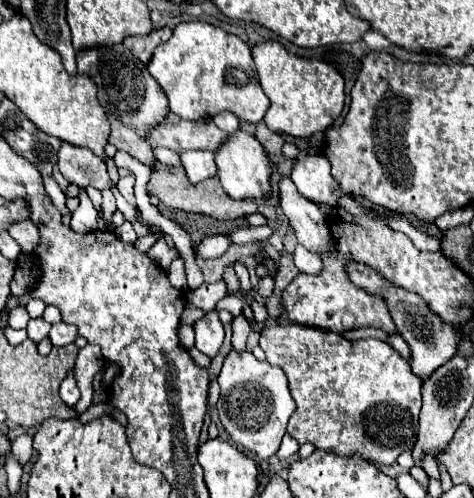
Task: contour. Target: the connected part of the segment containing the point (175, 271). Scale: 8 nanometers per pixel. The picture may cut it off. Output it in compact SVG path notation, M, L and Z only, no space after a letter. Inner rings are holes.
M178 256L178 258L174 258L174 260L172 260L172 264L168 266L166 274L168 274L168 278L170 278L172 286L176 286L176 288L178 288L178 290L182 290L182 292L186 292L186 290L188 290L186 268L184 268L184 260L182 260L182 256Z

